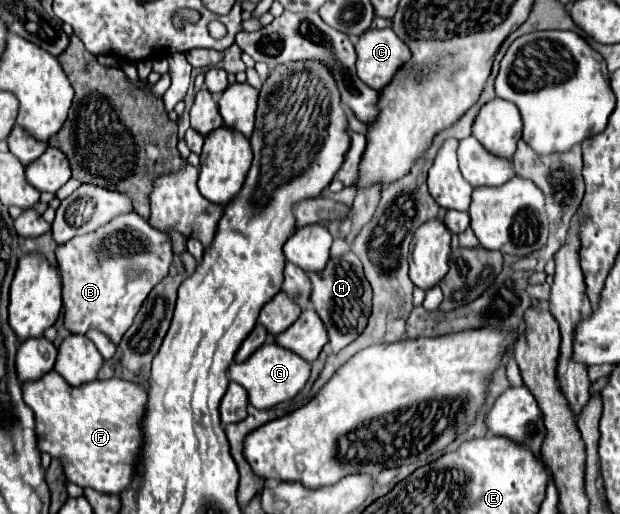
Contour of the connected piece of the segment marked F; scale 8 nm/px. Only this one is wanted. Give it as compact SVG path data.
M55 370L23 384L23 400L35 414L37 448L57 458L69 482L119 494L131 484L141 450L141 418L147 392L135 382L109 378L71 386Z

